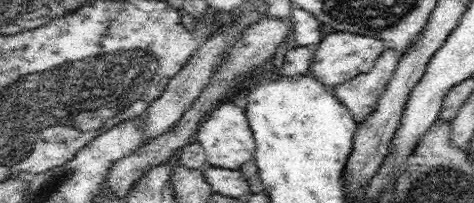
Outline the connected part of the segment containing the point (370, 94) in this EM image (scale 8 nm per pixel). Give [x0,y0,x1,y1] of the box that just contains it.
[334,45,401,123]

